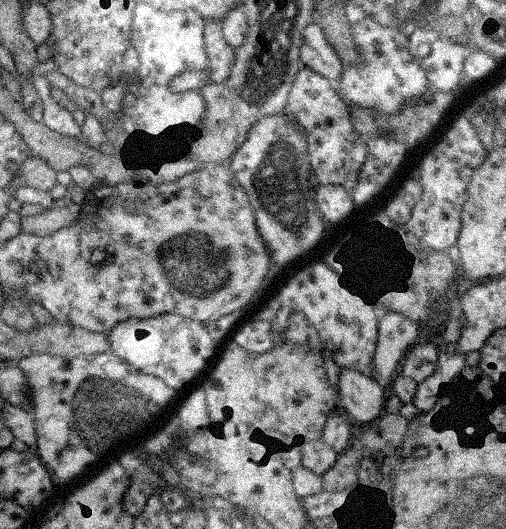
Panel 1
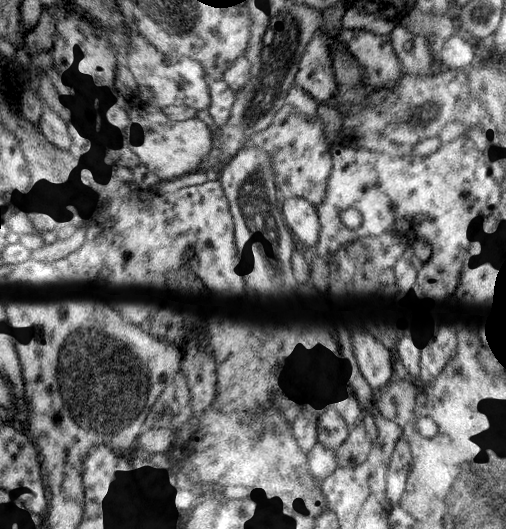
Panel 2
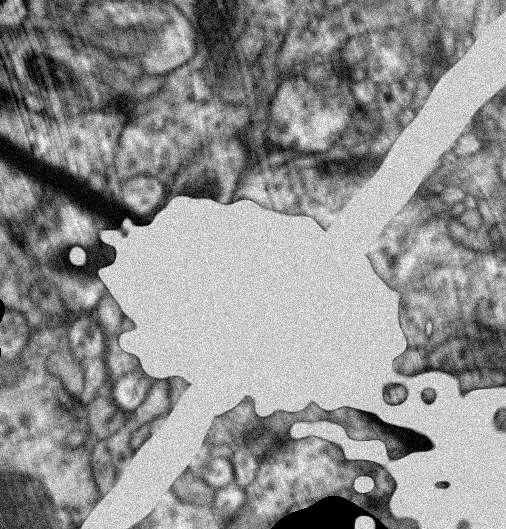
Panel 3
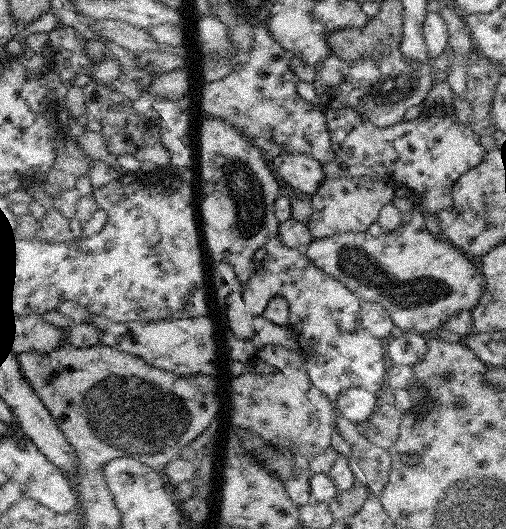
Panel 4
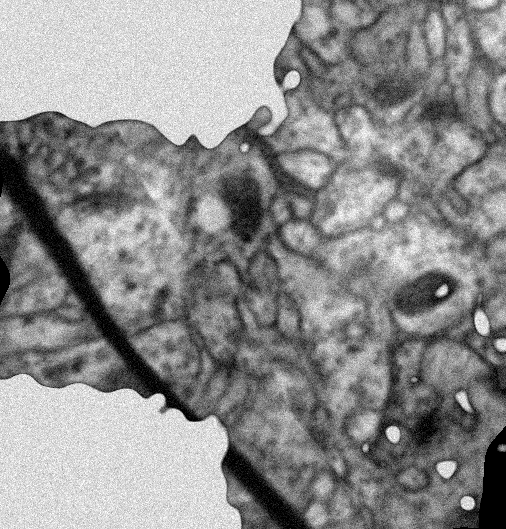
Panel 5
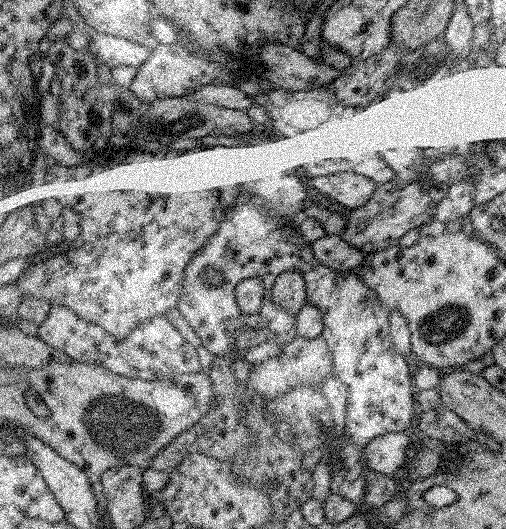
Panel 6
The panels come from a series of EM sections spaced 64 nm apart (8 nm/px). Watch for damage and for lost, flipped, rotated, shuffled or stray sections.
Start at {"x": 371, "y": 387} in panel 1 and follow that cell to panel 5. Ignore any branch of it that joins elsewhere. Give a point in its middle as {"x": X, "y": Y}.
{"x": 364, "y": 428}

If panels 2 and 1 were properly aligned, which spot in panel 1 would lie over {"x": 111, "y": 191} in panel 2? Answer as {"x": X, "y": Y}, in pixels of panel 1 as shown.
{"x": 107, "y": 169}

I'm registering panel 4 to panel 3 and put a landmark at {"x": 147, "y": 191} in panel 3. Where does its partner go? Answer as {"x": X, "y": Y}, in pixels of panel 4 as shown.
{"x": 289, "y": 166}

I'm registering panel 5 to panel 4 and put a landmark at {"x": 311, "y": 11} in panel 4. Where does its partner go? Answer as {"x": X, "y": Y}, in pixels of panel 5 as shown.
{"x": 326, "y": 9}

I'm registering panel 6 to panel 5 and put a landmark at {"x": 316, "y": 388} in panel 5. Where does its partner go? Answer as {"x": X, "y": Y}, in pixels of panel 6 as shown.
{"x": 334, "y": 404}

